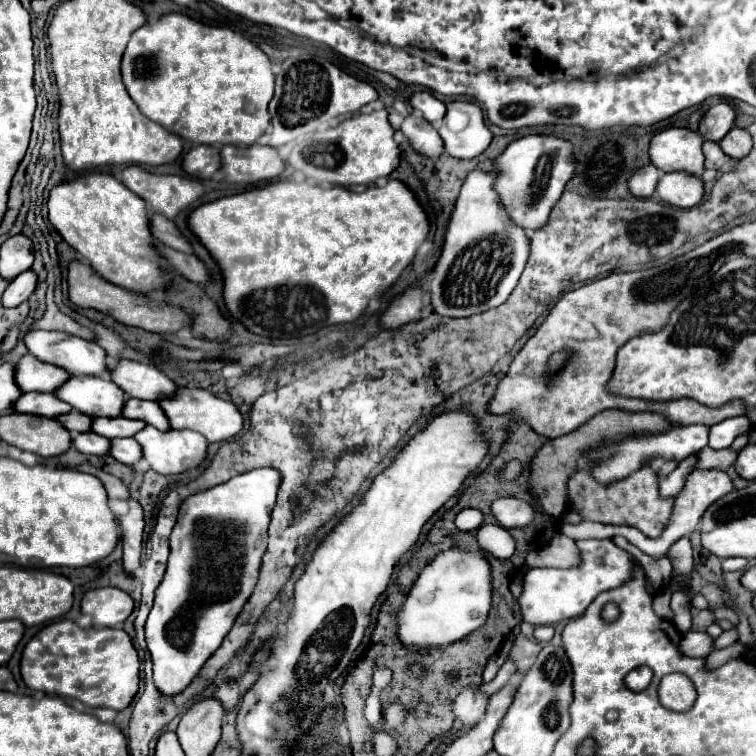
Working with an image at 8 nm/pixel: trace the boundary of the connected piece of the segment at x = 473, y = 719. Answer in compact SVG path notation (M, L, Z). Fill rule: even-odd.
M467 686L455 698L455 706L453 706L455 718L461 720L465 726L475 726L485 714L487 702L489 702L489 696L483 694L479 686L477 688Z

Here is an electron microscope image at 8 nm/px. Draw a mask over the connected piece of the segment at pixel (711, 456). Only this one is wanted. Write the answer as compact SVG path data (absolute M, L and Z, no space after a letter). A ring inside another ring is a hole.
M709 446L701 450L699 454L699 462L697 468L719 468L719 470L727 470L735 460L737 460L737 450L733 448L725 448L725 450L711 450Z

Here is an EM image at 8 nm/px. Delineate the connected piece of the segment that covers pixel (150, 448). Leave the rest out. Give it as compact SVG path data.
M145 426L135 440L143 450L143 458L159 474L179 474L197 468L207 454L207 440L193 430L161 432Z

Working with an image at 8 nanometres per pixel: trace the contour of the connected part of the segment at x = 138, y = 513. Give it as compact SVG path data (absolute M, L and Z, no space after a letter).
M129 500L129 514L121 516L121 544L123 544L123 570L127 576L139 576L141 568L141 540L143 540L143 510L137 500Z

